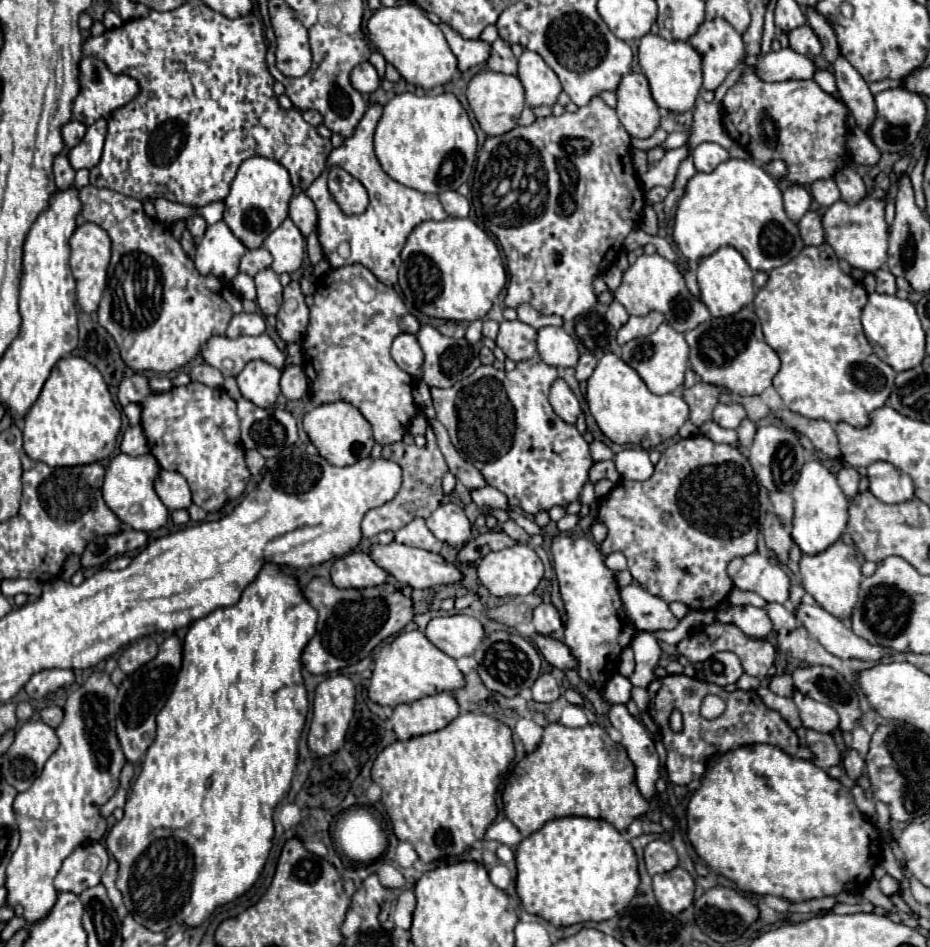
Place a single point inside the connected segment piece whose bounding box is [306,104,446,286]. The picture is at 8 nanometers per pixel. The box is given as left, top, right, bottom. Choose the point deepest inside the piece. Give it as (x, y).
(376, 237)

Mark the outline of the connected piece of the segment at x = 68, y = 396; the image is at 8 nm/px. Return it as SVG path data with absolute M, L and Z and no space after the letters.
M83 358L61 359L38 400L24 418L24 452L48 466L84 466L108 458L116 448L120 410L114 406L102 374Z

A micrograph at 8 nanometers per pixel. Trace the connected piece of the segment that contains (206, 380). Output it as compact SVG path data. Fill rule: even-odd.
M210 364L194 366L194 368L190 370L190 378L196 380L196 382L202 382L202 384L206 384L206 386L216 386L216 388L220 388L222 382L224 382L222 372L216 370L216 368L212 368Z

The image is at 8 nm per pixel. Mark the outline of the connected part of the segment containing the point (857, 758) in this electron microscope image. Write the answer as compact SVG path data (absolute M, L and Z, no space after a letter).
M848 750L848 754L842 760L842 768L846 770L846 774L852 780L856 780L862 774L862 770L864 770L864 758L856 750Z

